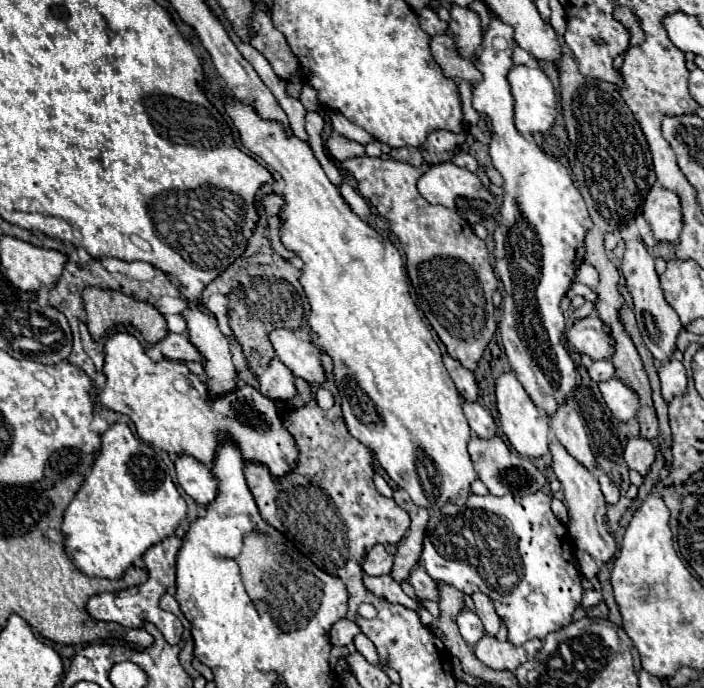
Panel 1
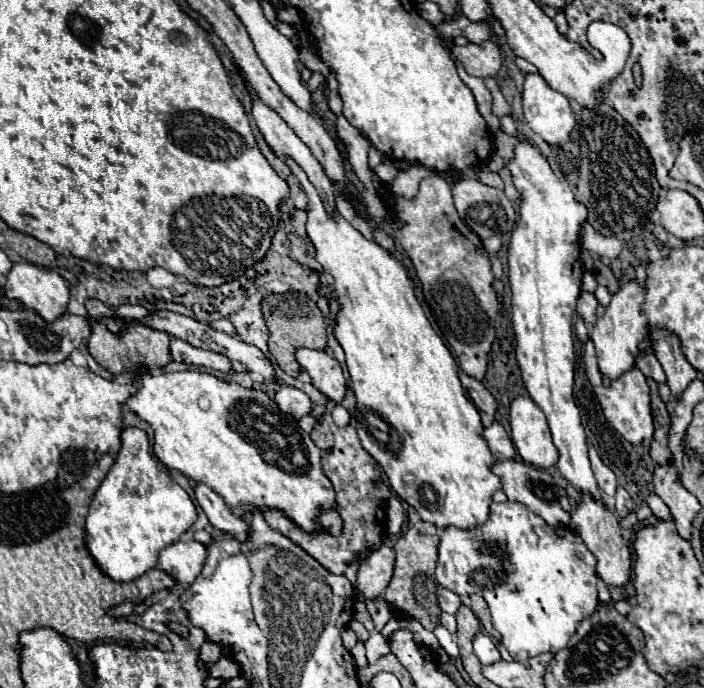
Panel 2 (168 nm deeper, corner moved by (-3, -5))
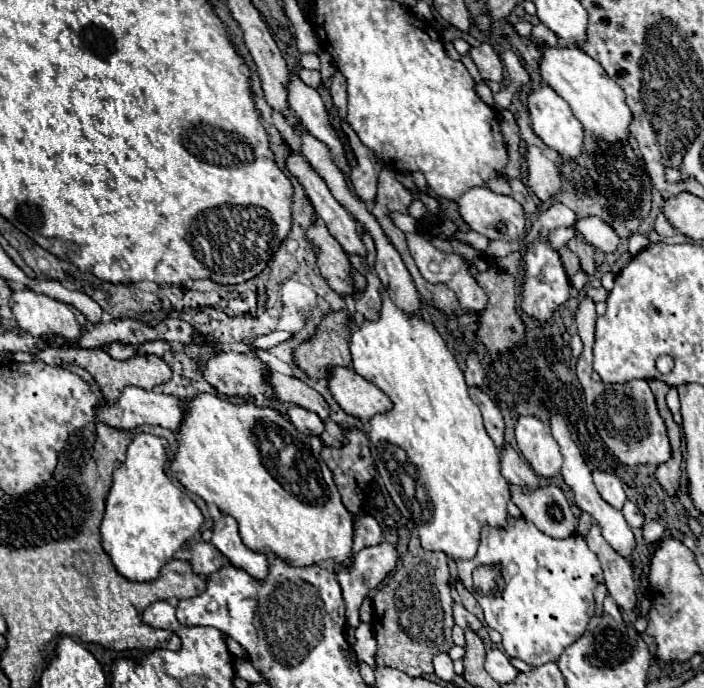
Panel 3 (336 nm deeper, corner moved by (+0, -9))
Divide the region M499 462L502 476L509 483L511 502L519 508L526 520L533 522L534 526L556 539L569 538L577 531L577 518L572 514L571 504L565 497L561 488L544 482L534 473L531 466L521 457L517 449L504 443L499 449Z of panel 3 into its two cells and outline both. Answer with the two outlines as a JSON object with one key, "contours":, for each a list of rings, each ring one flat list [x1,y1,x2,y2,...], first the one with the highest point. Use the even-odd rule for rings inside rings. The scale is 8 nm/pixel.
{"contours":[[[504,443,499,449,499,462,501,474,509,485,517,485,525,491,532,491,543,483,519,451,508,443]],[[544,482,532,491,509,485,511,502,526,520,556,539,569,538,577,531,577,518,561,488]]]}

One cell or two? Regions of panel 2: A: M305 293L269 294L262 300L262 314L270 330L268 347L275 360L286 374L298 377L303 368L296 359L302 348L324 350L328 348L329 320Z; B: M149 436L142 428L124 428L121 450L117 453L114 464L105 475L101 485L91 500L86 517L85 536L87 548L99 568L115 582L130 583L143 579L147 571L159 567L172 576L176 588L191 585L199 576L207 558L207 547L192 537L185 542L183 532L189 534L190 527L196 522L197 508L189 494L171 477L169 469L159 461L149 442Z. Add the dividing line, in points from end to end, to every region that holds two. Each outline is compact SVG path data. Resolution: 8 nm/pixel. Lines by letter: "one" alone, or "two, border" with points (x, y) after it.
A: one
B: two, border (183, 539), (170, 543), (158, 554), (158, 566)

